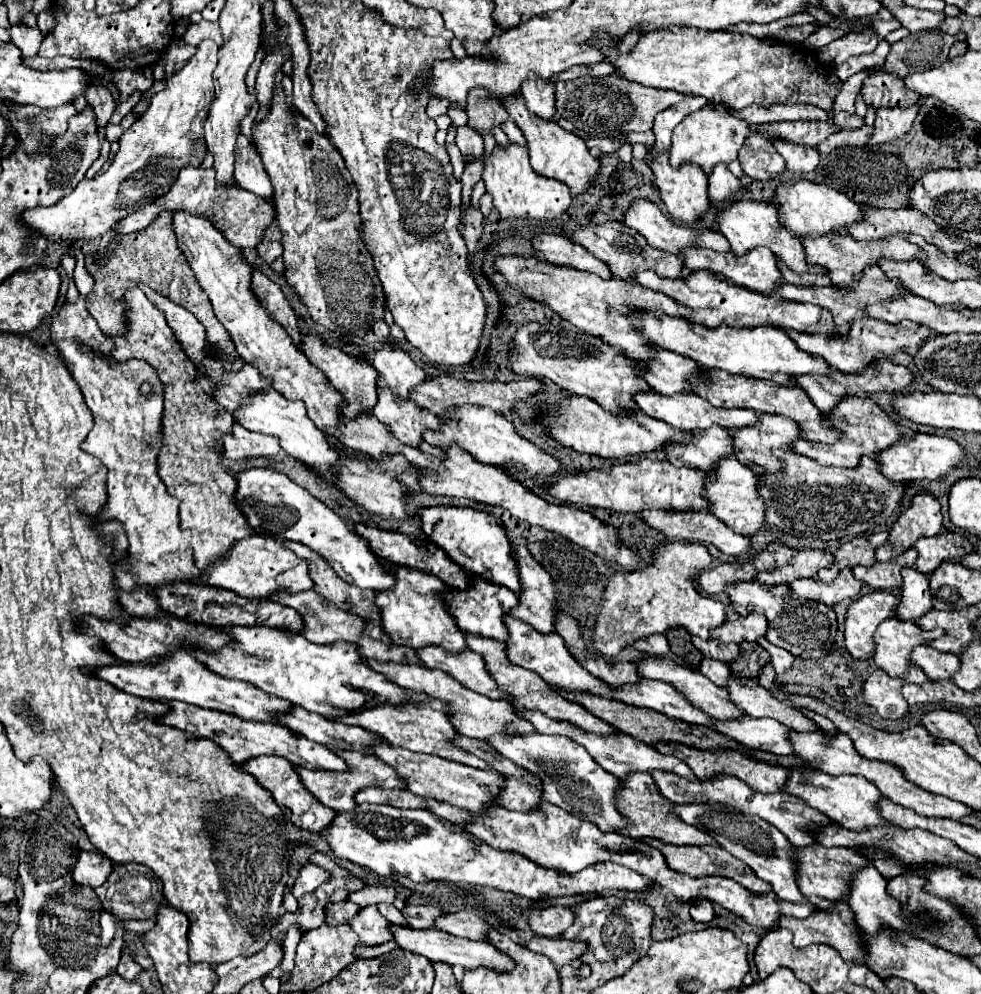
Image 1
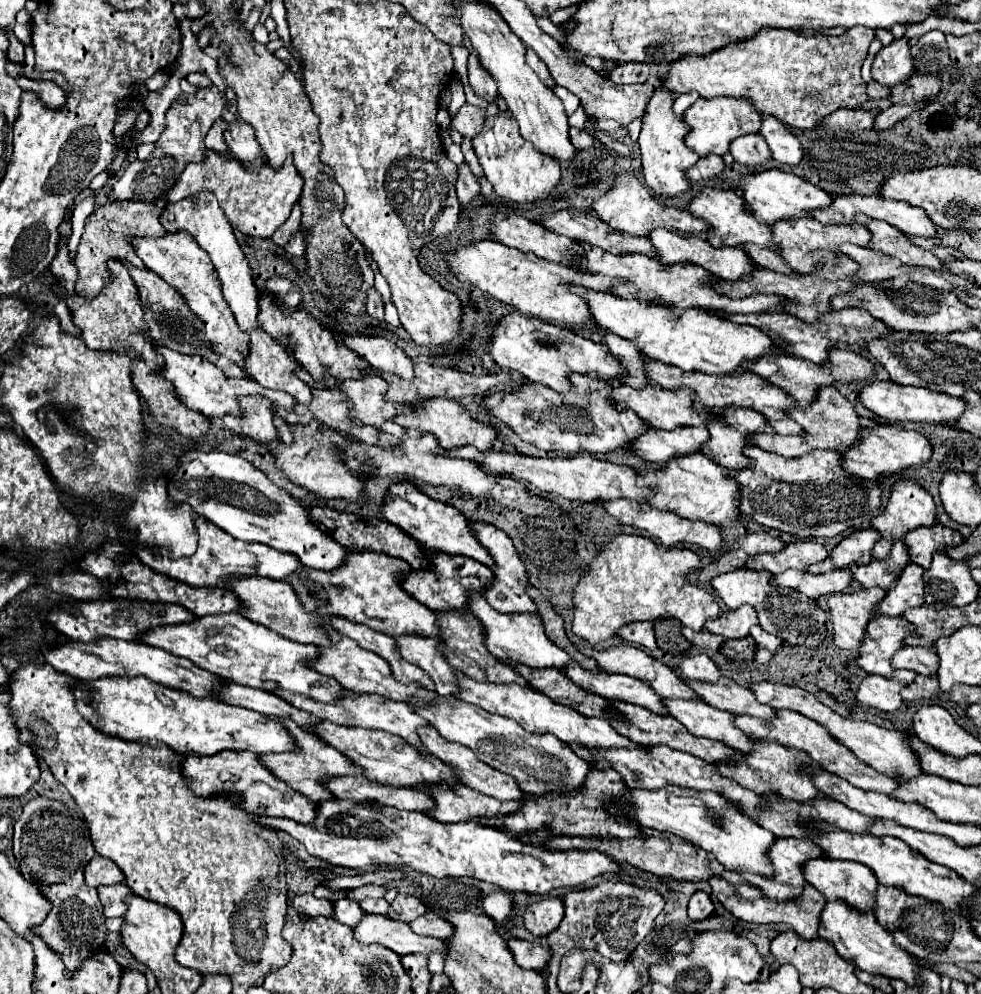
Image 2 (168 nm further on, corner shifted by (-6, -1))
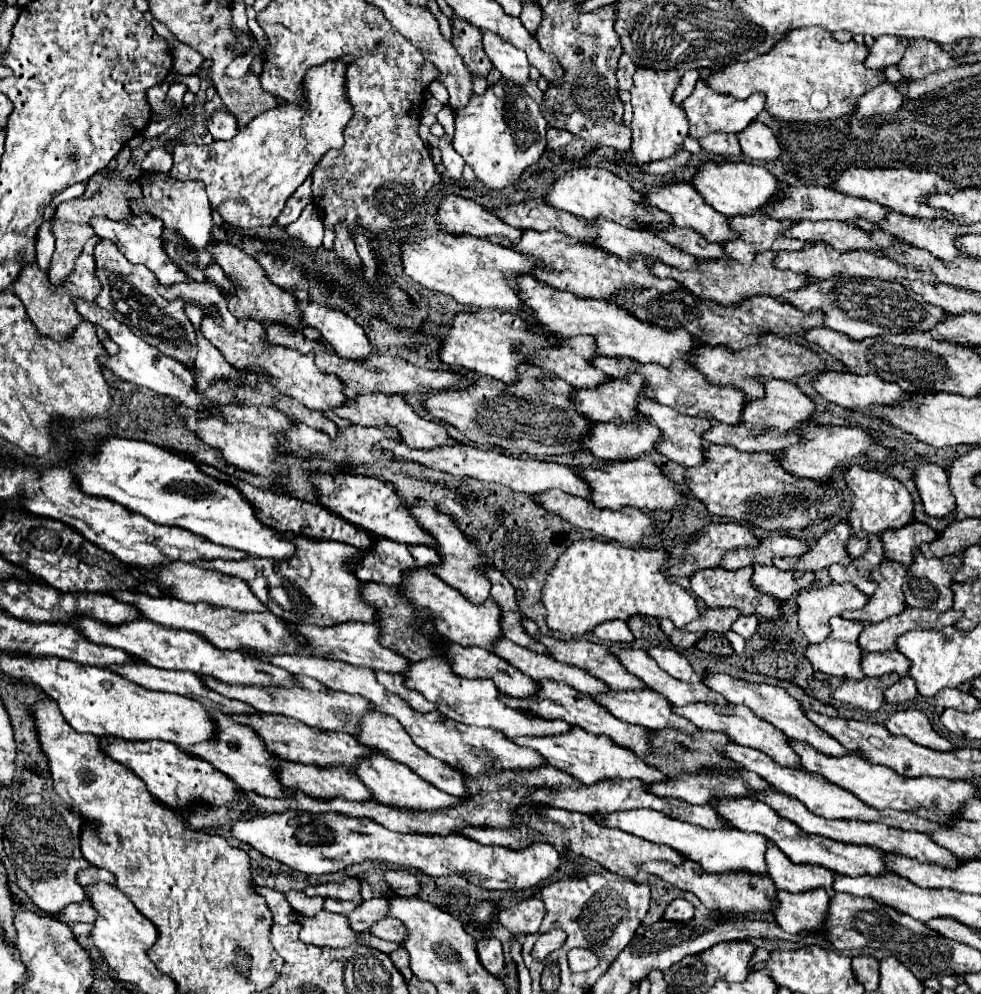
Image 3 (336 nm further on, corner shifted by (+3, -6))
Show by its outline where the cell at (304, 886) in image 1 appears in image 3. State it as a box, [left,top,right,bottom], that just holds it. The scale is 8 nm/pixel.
[384,870,420,896]

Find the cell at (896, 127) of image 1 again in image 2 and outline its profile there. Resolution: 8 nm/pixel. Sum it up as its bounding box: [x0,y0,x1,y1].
[891,71,941,103]

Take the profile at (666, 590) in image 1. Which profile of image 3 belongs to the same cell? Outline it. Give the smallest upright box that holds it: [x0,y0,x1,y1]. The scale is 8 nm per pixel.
[542,540,700,638]

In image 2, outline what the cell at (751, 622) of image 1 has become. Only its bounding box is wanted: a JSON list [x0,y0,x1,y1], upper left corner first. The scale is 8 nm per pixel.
[703,605,757,639]

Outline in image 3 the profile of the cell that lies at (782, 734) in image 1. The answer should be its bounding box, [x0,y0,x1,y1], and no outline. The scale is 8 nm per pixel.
[594,690,698,734]

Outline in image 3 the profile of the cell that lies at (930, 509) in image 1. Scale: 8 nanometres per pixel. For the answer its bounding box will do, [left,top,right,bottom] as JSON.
[846,466,914,558]

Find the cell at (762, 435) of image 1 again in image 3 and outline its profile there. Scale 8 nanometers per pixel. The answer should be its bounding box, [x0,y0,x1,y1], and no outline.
[638,398,712,466]

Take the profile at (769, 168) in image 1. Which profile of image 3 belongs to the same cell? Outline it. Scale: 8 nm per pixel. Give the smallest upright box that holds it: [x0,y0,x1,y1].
[700,134,742,158]

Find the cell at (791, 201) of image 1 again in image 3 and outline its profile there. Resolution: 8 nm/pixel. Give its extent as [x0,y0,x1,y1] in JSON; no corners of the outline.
[692,162,782,218]

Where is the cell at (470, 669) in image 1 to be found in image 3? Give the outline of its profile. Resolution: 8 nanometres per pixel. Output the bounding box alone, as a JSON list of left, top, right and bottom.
[296,622,410,672]

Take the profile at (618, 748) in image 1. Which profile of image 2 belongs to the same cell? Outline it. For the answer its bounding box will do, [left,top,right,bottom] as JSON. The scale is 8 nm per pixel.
[455,673,635,749]

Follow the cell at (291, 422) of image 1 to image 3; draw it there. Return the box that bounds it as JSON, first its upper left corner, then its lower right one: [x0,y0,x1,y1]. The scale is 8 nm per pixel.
[86,304,204,410]

